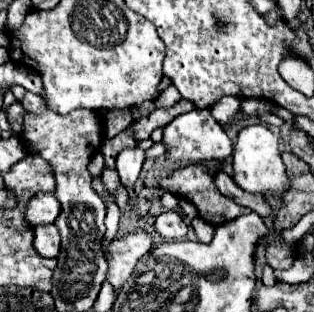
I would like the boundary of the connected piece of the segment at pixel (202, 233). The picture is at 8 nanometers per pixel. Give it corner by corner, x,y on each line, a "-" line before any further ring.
200,217
192,219
192,227
194,227
196,235
198,235
198,241
202,241
202,243
210,243
210,241
212,241
214,227
212,227
212,225
208,225
204,219
200,219

